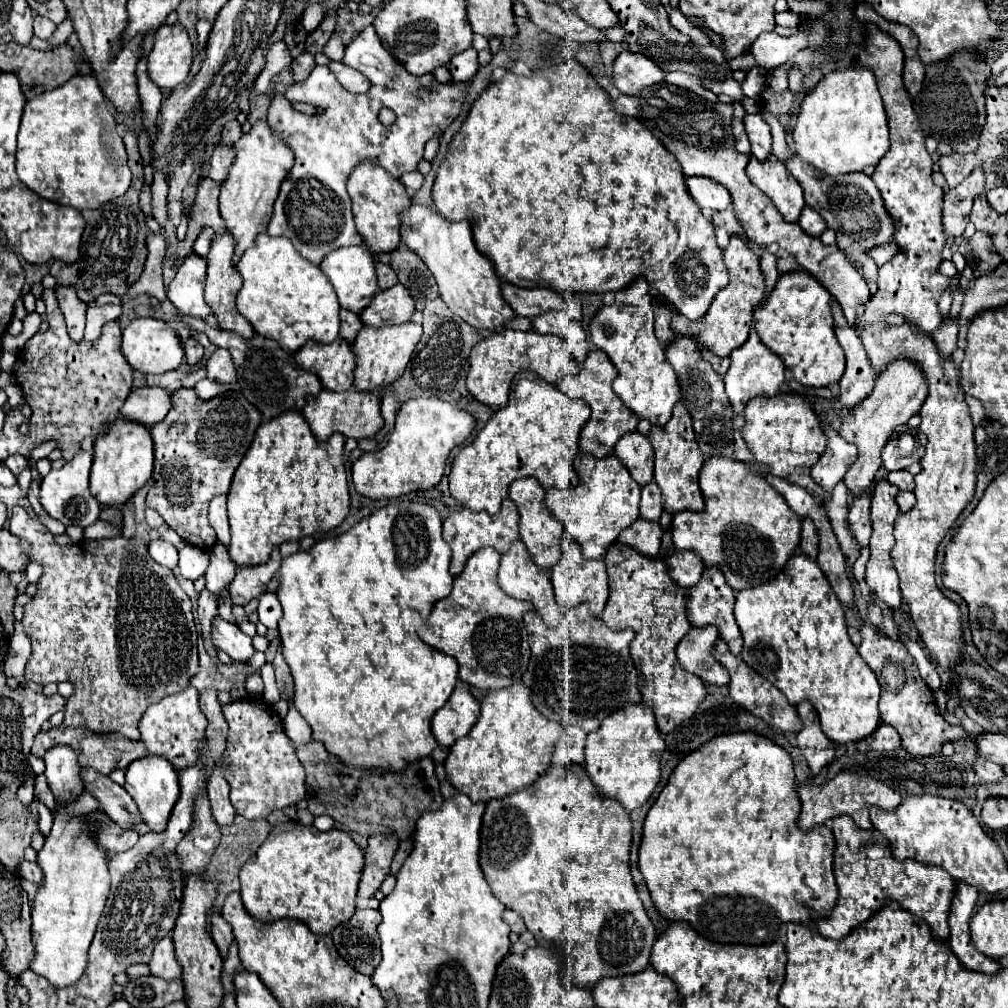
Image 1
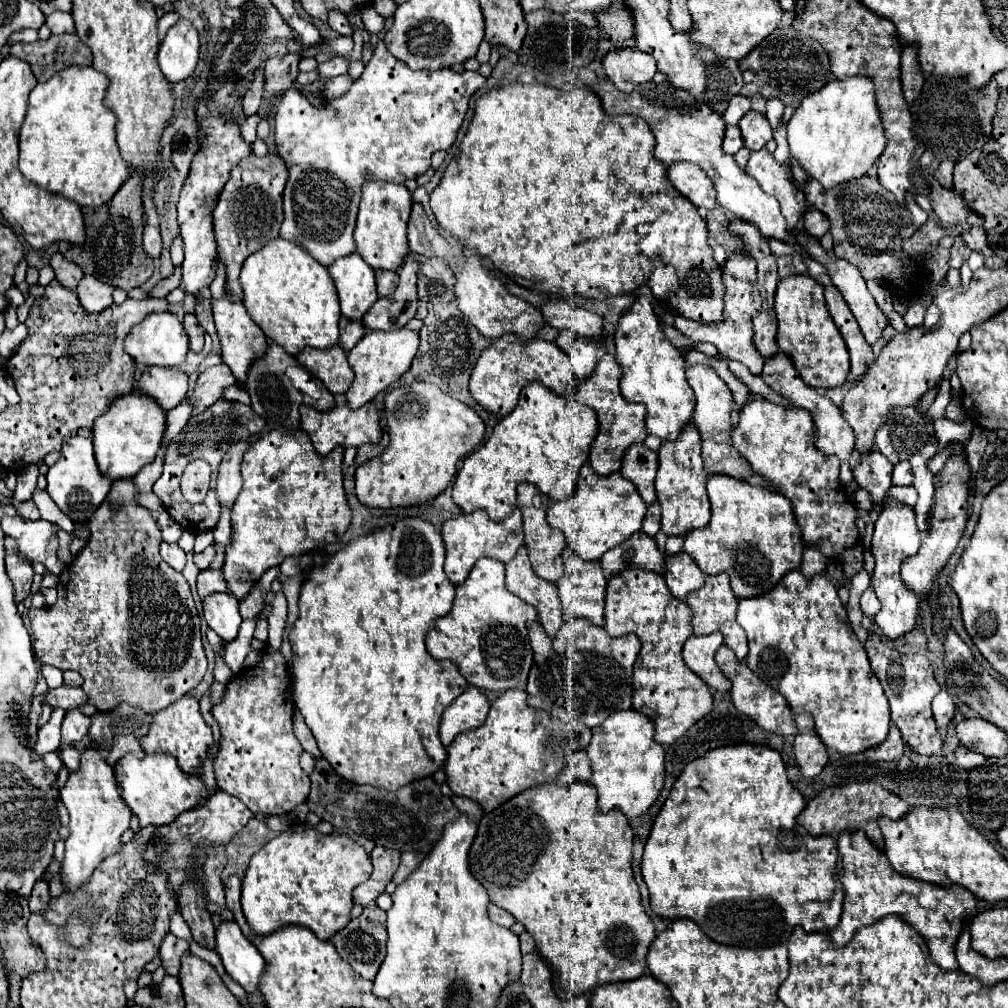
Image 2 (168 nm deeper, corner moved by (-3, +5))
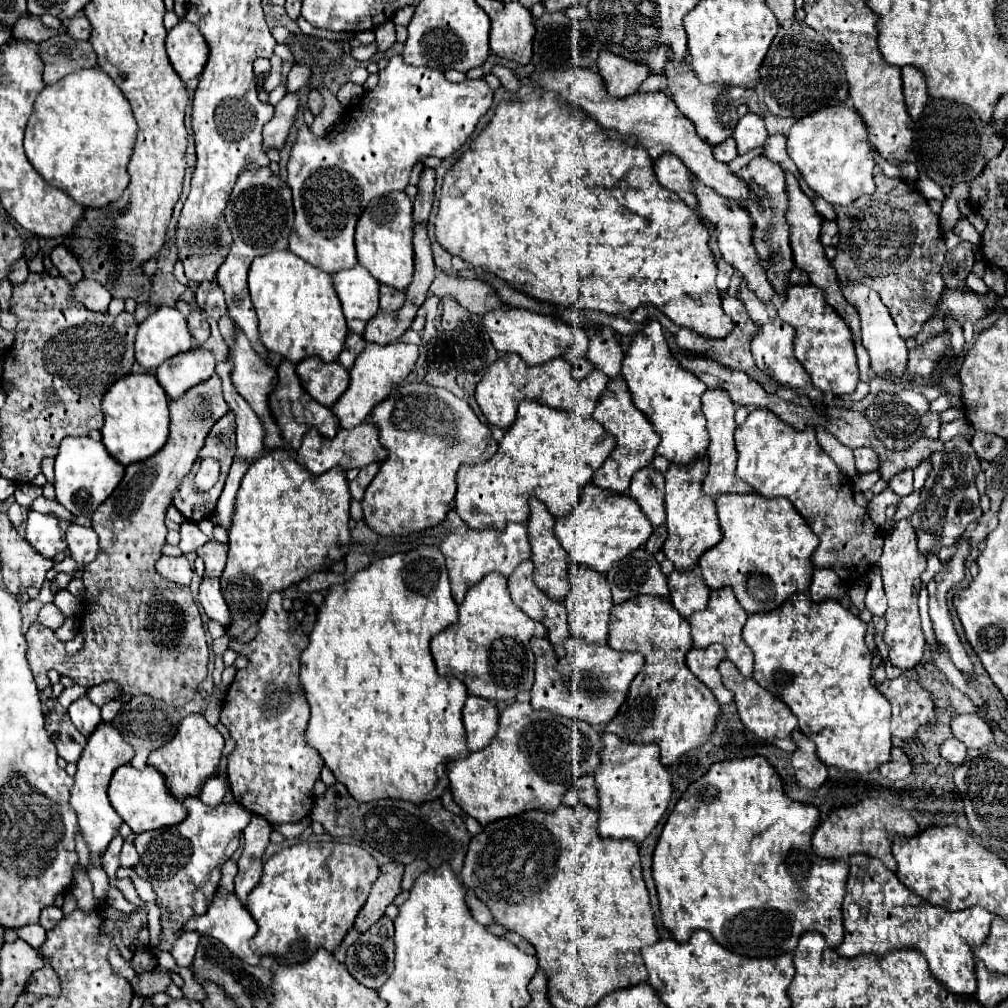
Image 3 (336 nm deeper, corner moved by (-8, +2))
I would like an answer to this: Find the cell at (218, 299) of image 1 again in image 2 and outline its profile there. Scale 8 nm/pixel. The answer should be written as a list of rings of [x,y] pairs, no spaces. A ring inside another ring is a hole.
[[[224,294],[224,298],[220,298],[220,300],[214,300],[212,302],[212,310],[214,310],[216,334],[218,334],[218,340],[220,340],[222,362],[232,370],[232,374],[236,376],[236,380],[244,384],[244,380],[248,378],[248,370],[250,370],[252,362],[258,356],[266,354],[268,340],[266,340],[264,332],[254,324],[254,320],[248,316],[244,304],[232,300],[228,294]]]

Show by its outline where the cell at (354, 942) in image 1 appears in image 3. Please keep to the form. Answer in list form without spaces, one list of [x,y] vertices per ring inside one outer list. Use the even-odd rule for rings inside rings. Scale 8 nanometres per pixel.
[[[387,915],[347,947],[345,965],[365,987],[379,989],[385,983],[393,973],[393,921]]]

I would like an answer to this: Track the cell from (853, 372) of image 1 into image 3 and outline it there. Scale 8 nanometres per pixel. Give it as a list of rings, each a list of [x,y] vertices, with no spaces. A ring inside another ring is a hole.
[[[787,173],[787,193],[789,193],[789,209],[787,209],[787,223],[791,225],[791,249],[793,249],[793,259],[795,259],[795,265],[801,267],[803,271],[809,273],[809,279],[813,285],[821,287],[823,293],[825,293],[825,299],[827,303],[845,319],[845,323],[849,325],[849,329],[853,331],[853,335],[857,337],[861,331],[861,323],[859,323],[859,315],[855,311],[855,307],[851,303],[845,301],[845,297],[841,295],[841,287],[839,287],[839,281],[837,281],[837,273],[833,271],[829,259],[825,257],[825,251],[823,251],[823,245],[819,241],[819,229],[821,229],[821,215],[815,211],[811,199],[799,189],[799,183],[797,179]]]

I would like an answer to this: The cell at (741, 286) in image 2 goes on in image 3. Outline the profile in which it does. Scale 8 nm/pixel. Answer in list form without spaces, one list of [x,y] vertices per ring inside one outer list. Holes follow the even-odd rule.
[[[735,273],[733,277],[731,277],[731,285],[729,285],[729,289],[727,289],[727,293],[725,293],[725,297],[723,297],[723,311],[733,319],[733,323],[735,323],[735,329],[725,337],[725,339],[709,339],[709,337],[703,337],[703,335],[697,335],[695,331],[689,331],[689,329],[679,329],[679,333],[675,335],[675,339],[677,339],[677,345],[681,347],[681,349],[689,349],[689,351],[695,351],[695,353],[703,353],[705,357],[709,357],[709,359],[715,359],[717,363],[721,363],[721,365],[725,365],[725,367],[731,367],[731,369],[737,369],[737,371],[745,371],[747,375],[751,375],[753,379],[757,379],[757,381],[765,381],[765,389],[769,391],[769,393],[775,393],[777,391],[777,383],[767,375],[767,373],[763,373],[763,371],[759,371],[757,369],[757,365],[755,365],[755,361],[753,361],[753,355],[751,355],[751,347],[749,347],[749,343],[751,343],[751,339],[753,339],[753,335],[757,335],[757,323],[753,323],[753,319],[749,317],[749,313],[745,311],[745,305],[741,303],[741,299],[737,299],[737,287],[741,287],[741,283],[745,283],[745,277],[743,275],[739,275],[739,273]]]

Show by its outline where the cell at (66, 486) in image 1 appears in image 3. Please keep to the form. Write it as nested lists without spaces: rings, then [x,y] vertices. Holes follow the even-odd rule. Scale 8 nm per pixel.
[[[65,437],[59,447],[59,455],[55,457],[55,495],[57,501],[77,515],[91,517],[93,511],[111,495],[117,483],[123,477],[125,467],[111,459],[105,445],[101,441],[93,441],[89,437]]]

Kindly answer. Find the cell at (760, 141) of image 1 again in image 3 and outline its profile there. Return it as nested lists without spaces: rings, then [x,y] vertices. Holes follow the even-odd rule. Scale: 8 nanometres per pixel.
[[[749,111],[745,117],[739,119],[733,137],[735,137],[735,141],[737,141],[737,151],[739,151],[739,155],[743,155],[743,153],[747,153],[747,151],[751,151],[751,149],[763,147],[763,143],[767,141],[769,133],[767,133],[767,127],[765,127],[763,117]]]

